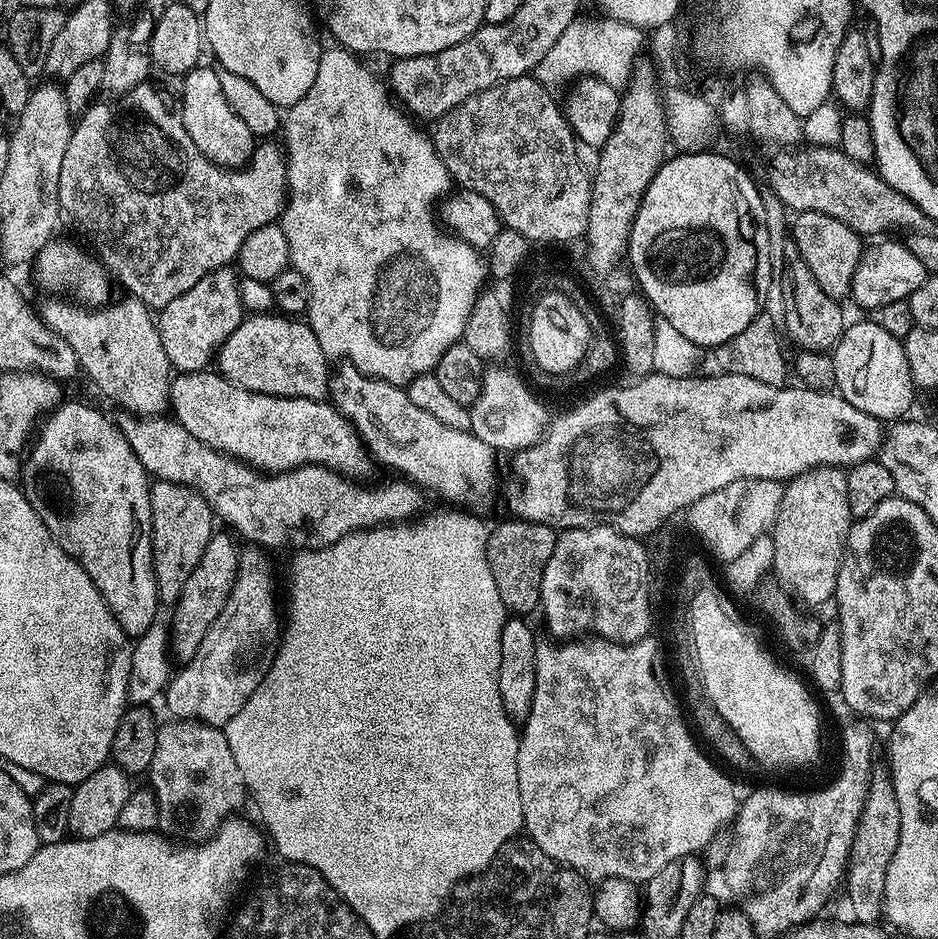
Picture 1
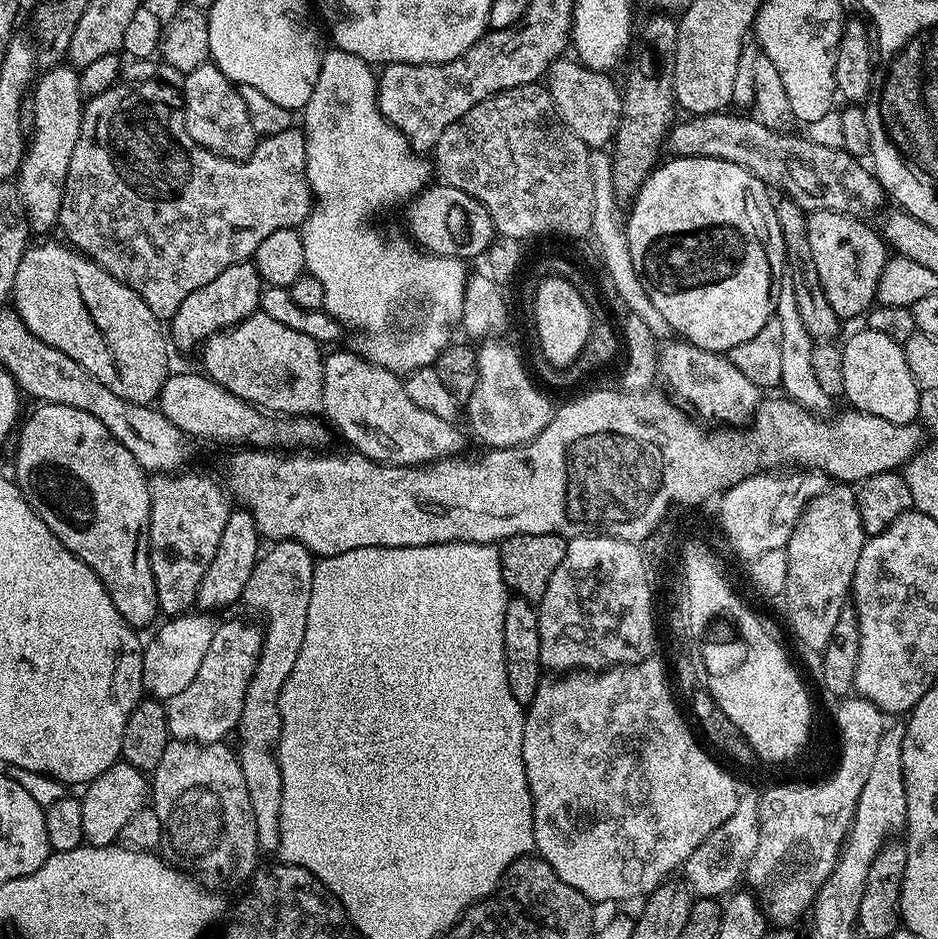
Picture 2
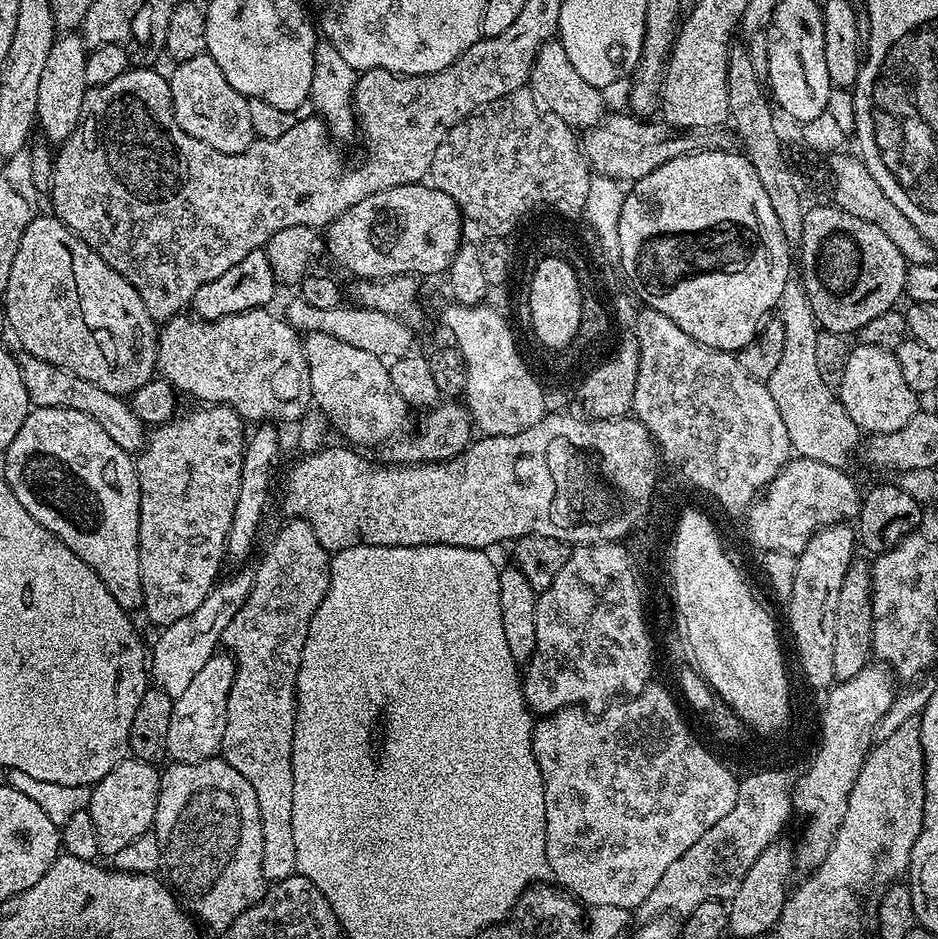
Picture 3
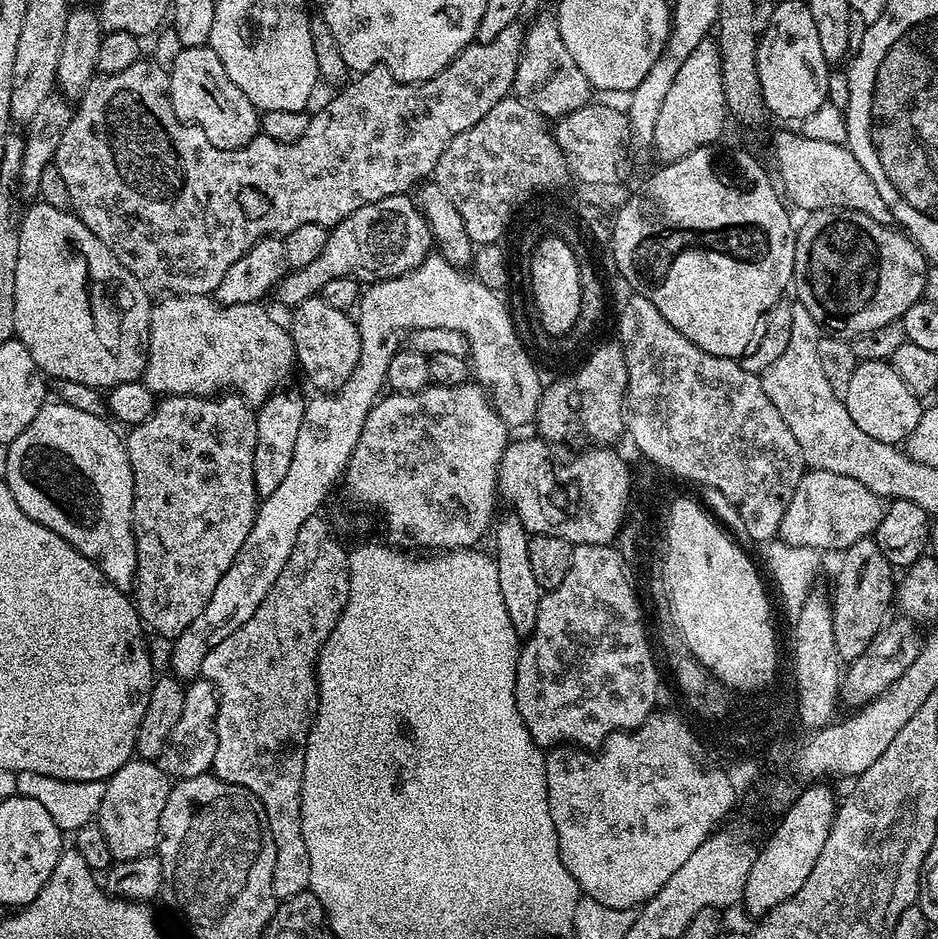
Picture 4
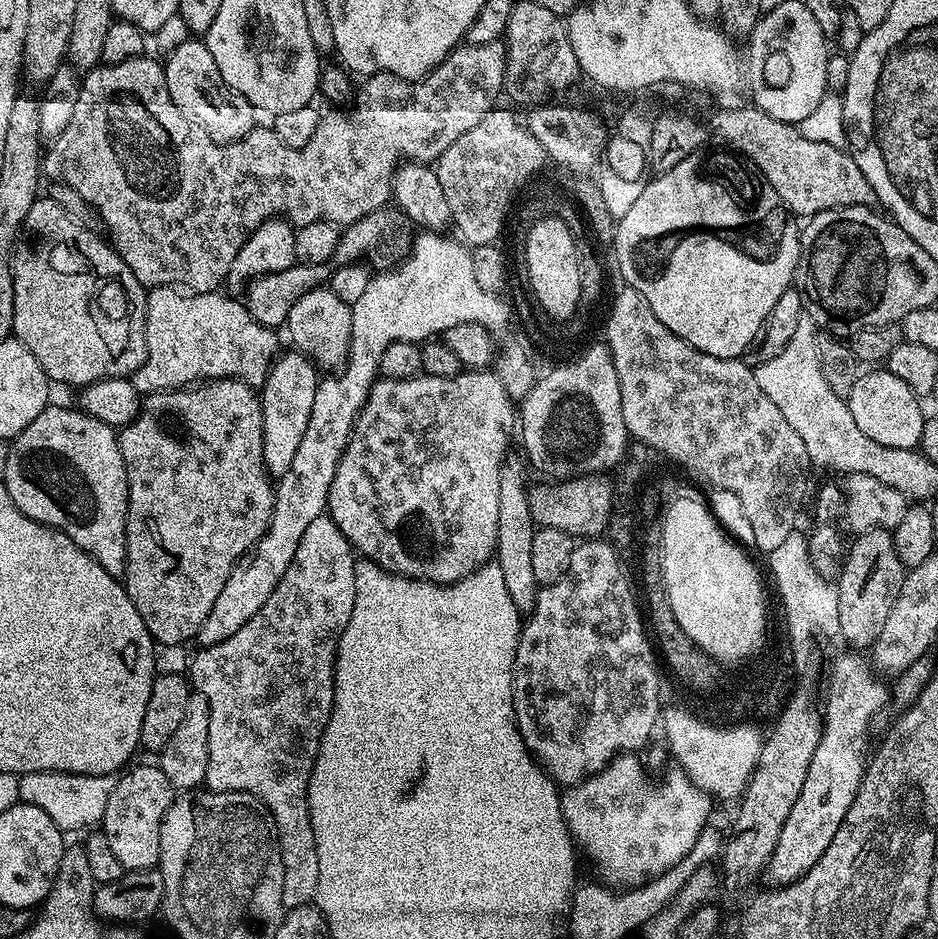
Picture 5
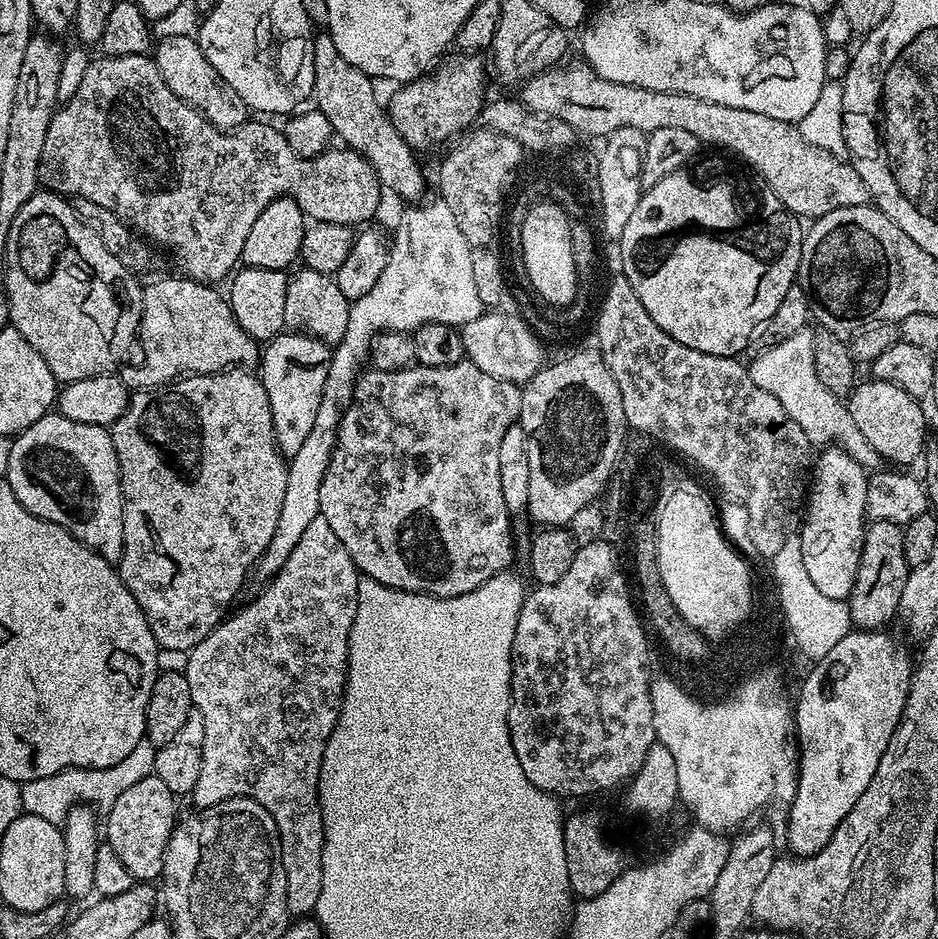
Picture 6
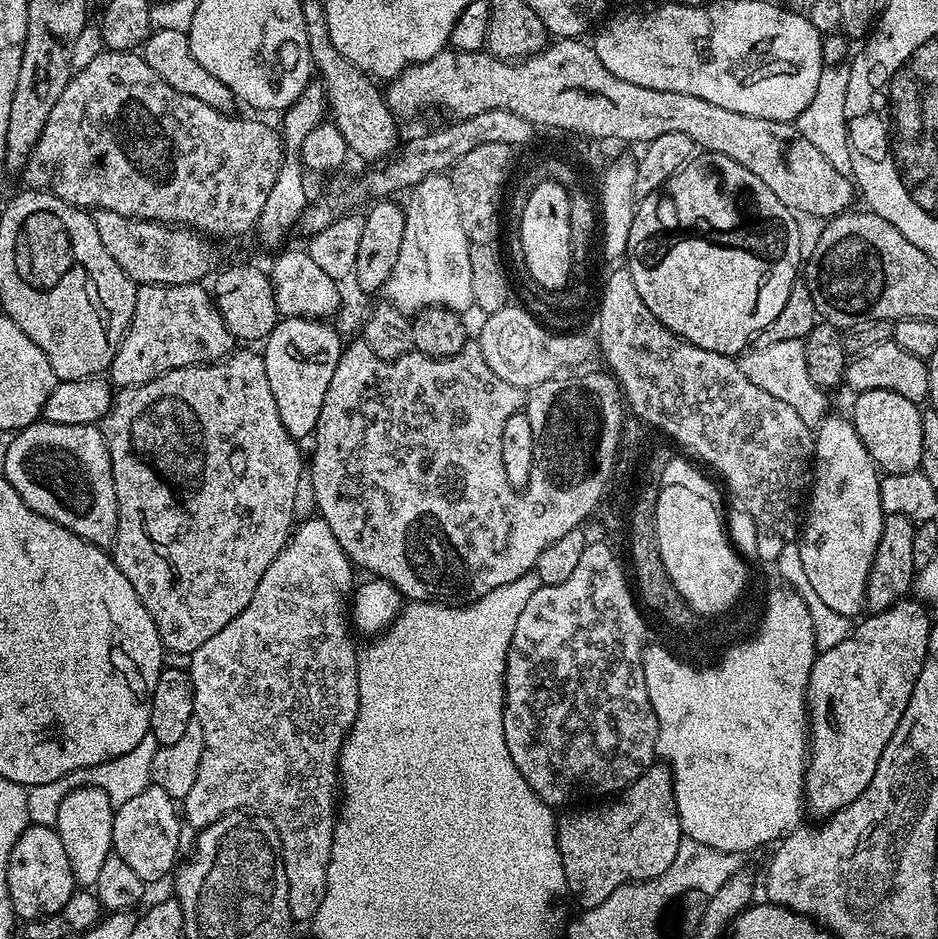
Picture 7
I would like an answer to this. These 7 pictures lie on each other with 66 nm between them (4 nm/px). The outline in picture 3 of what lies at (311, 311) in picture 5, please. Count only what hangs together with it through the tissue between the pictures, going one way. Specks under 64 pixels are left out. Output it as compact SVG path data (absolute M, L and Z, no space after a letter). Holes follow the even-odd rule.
M309 332L303 337L306 362L310 366L310 384L312 386L312 399L315 407L333 424L338 431L344 433L345 441L353 445L384 444L387 440L395 441L400 431L408 424L410 405L398 394L394 382L390 380L389 365L383 359L371 352L350 346L349 342L339 341L330 334Z

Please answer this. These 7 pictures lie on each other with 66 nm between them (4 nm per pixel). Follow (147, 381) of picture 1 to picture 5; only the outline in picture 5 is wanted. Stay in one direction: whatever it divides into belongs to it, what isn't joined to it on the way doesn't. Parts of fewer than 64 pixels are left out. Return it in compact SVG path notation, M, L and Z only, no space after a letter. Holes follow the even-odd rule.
M38 198L34 206L30 206L30 214L26 214L20 227L20 239L12 253L12 331L15 339L23 342L30 354L38 358L49 381L55 383L57 380L60 384L83 386L106 378L130 378L146 362L148 292L111 243L107 239L99 240L95 234L91 228L70 222L62 207L52 199Z

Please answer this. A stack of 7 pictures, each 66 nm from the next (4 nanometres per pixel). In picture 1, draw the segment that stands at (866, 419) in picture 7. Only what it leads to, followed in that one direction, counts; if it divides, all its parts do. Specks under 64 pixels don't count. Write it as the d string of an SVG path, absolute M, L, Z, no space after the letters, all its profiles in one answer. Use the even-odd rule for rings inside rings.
M864 318L857 324L849 323L845 327L831 357L836 388L839 395L850 402L850 406L875 416L881 422L896 422L911 413L908 411L918 392L901 337L890 334L890 330L876 324L871 318Z

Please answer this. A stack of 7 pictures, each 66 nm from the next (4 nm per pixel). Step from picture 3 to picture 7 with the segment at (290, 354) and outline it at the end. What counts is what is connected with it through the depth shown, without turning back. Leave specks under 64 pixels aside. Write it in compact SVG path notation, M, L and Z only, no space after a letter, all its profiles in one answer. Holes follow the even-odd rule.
M203 283L142 284L136 289L134 314L106 373L117 389L133 388L175 368L223 360L234 351L234 337L222 322L215 299Z

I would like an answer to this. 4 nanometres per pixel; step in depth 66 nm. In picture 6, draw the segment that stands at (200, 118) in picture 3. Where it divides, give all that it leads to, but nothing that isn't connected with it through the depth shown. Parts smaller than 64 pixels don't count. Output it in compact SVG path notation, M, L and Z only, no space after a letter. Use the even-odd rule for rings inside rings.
M179 36L159 41L154 48L154 59L158 66L158 74L174 90L180 100L185 100L194 110L198 110L215 128L231 130L239 128L249 119L250 109L238 94L226 83L226 78L210 66L206 54L202 54L200 41L196 36Z

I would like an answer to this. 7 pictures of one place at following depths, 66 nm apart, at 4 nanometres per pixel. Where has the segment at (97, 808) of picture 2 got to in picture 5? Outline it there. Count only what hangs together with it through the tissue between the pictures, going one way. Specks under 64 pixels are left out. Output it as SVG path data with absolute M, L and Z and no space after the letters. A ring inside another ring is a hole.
M155 763L127 772L117 779L110 802L106 802L102 831L122 866L129 872L143 872L159 865L160 831L166 810L172 805L174 789L170 778Z

